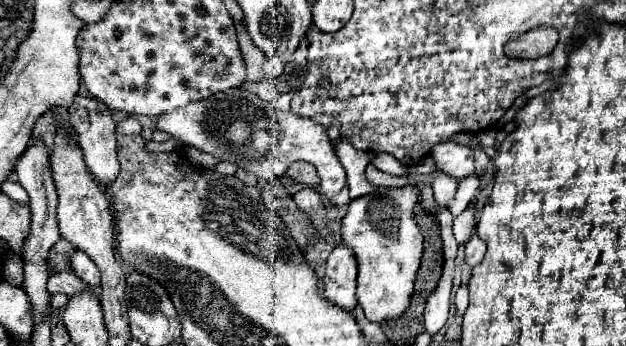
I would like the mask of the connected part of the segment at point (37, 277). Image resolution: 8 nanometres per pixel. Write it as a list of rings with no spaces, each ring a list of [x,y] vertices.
[[[36,139],[24,153],[22,157],[16,161],[16,177],[22,183],[22,187],[28,191],[30,197],[30,207],[32,207],[32,231],[30,237],[24,243],[24,291],[28,293],[30,301],[32,301],[32,317],[34,323],[38,323],[42,319],[42,315],[48,311],[48,291],[46,291],[46,281],[48,281],[48,267],[46,267],[46,259],[48,259],[48,251],[54,247],[54,243],[60,239],[58,233],[58,223],[56,223],[56,203],[58,203],[58,195],[56,195],[56,187],[50,175],[50,165],[48,165],[48,149],[40,139]]]

